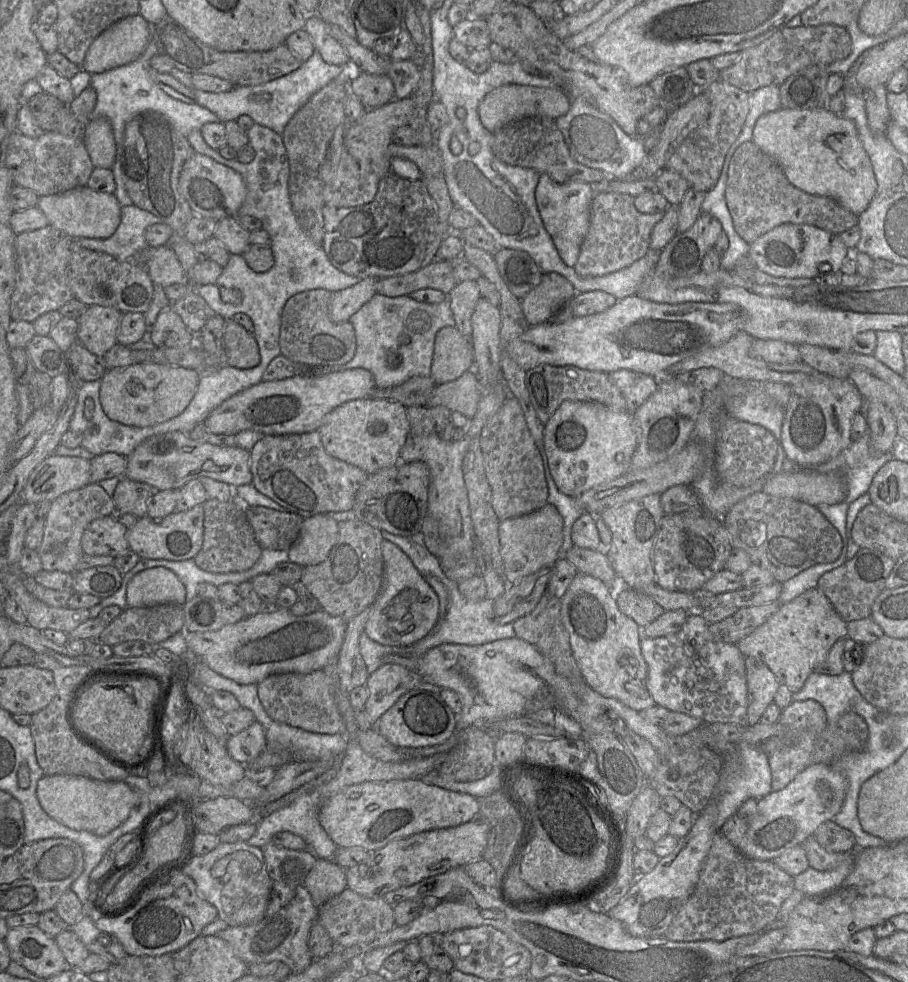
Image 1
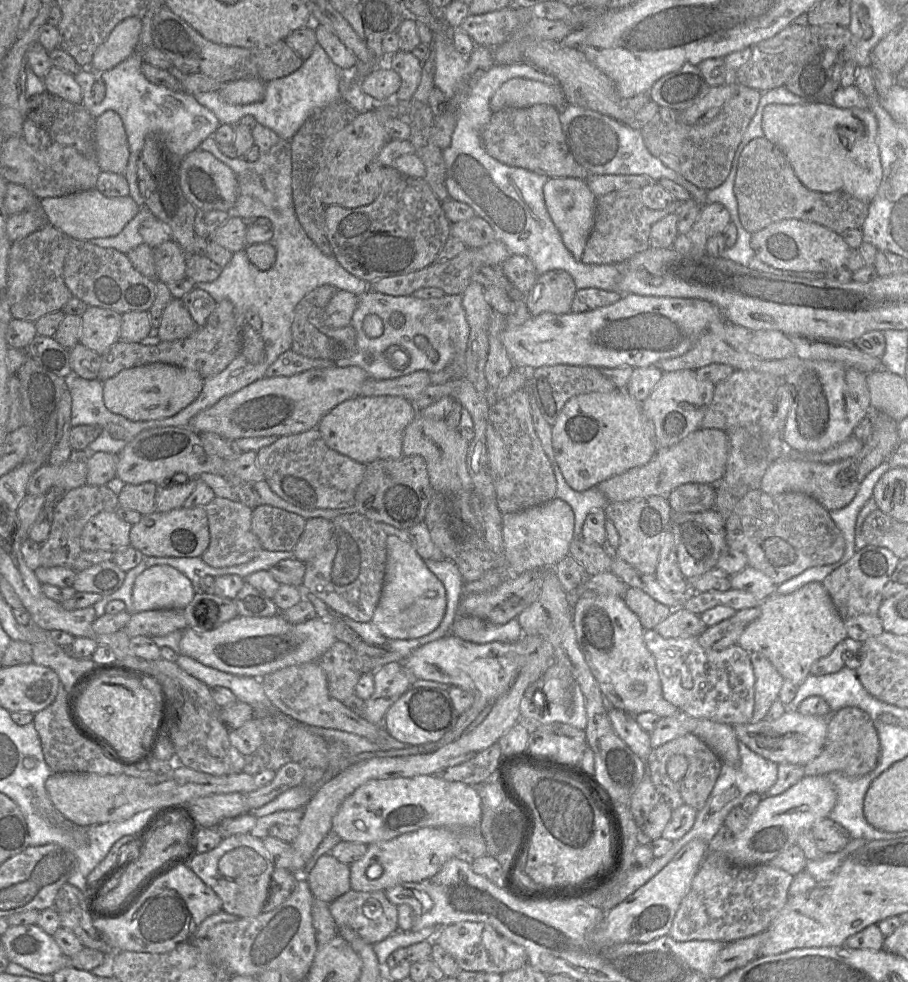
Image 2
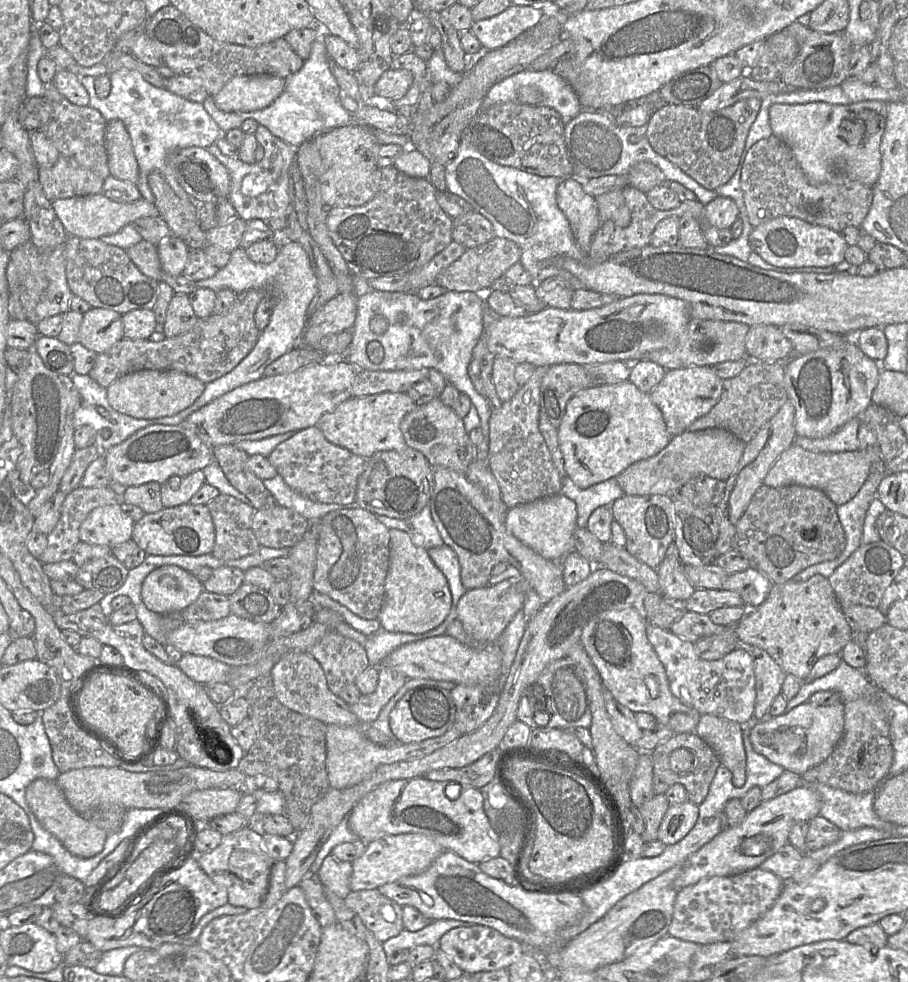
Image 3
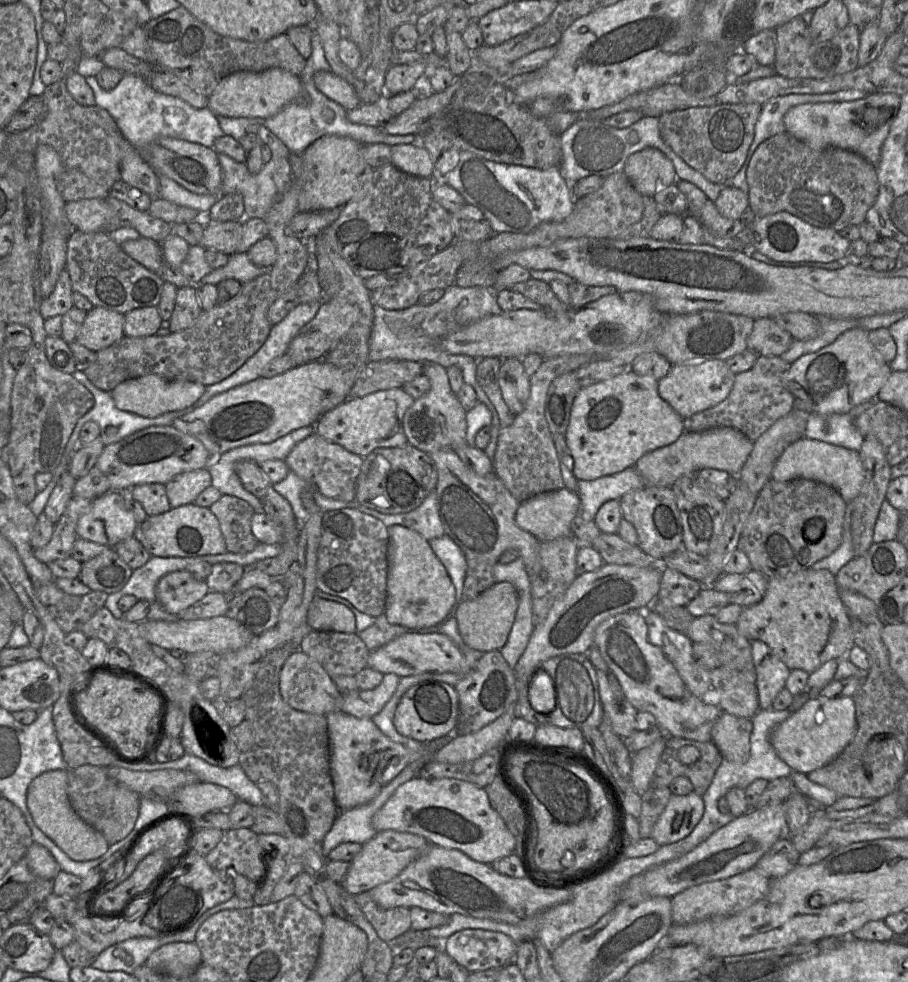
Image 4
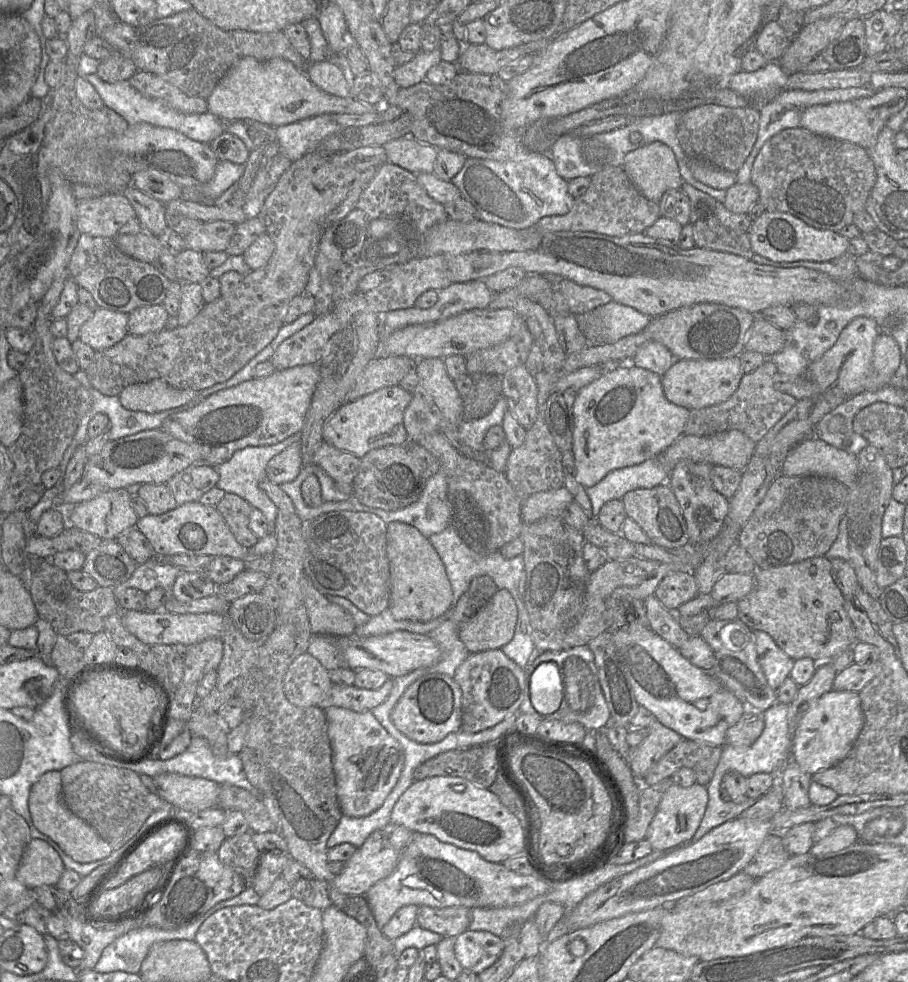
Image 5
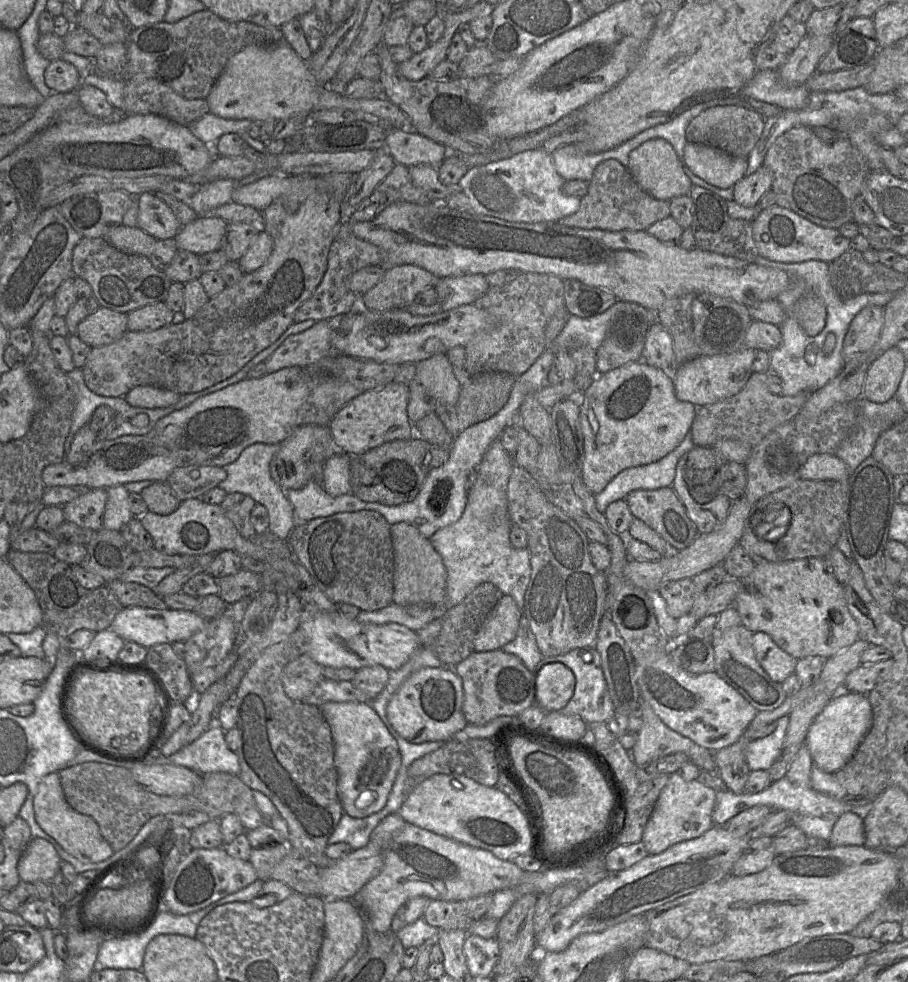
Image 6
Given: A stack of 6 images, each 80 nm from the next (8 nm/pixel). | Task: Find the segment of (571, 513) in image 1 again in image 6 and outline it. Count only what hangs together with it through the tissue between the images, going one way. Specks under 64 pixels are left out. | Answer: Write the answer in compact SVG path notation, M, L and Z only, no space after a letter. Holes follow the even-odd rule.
M689 433L676 448L660 460L621 471L600 493L594 494L598 511L604 513L609 504L626 499L632 491L672 486L679 460L693 447L695 445Z

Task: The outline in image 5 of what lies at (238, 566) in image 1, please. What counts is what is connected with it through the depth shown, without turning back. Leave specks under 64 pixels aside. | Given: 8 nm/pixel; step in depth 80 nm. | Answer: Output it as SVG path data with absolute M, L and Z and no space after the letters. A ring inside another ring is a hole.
M226 493L215 507L239 544L251 548L257 543L256 535L249 528L252 506L246 500L236 494Z

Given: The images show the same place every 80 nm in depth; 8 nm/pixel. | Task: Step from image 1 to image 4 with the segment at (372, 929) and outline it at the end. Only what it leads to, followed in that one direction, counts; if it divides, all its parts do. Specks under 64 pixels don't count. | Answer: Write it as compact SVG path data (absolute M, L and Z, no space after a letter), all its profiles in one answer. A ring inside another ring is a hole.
M369 892L357 894L354 899L383 941L388 942L411 929L409 908L383 909L376 904Z

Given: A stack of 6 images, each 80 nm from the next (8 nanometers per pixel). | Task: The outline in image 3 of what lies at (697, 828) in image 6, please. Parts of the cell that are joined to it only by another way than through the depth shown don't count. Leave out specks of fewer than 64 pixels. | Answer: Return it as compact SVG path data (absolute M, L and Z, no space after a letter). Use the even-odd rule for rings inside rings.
M690 801L670 805L658 829L658 840L666 846L682 840L694 827L699 805Z

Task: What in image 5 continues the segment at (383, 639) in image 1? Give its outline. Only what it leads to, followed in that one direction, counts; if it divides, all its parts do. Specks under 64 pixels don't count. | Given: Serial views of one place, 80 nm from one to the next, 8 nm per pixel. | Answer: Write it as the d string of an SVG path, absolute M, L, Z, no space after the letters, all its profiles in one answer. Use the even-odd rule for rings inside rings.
M387 524L387 557L390 571L389 609L397 620L427 622L452 607L453 591L445 566L429 539L412 525Z

